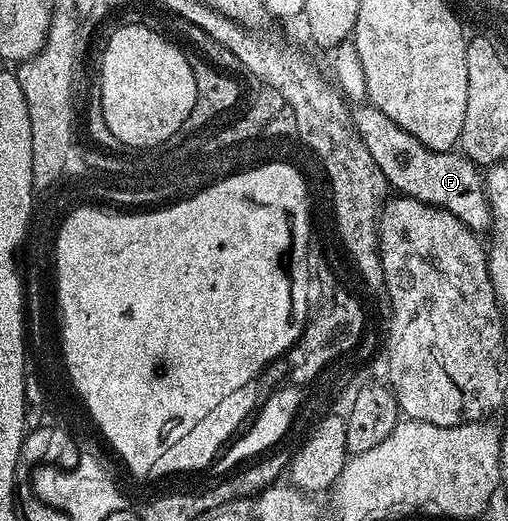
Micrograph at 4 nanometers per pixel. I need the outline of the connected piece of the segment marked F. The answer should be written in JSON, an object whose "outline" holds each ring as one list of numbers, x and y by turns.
{"outline":[[370,103,352,104,349,110,353,127,363,136,369,155,373,155,373,163,385,175,388,186,396,194,449,211,470,229,490,230,491,207,487,202,487,192,483,189,483,177,462,152,434,153]]}

